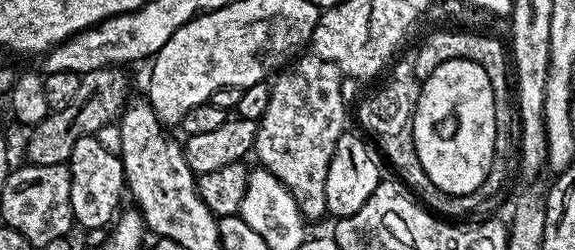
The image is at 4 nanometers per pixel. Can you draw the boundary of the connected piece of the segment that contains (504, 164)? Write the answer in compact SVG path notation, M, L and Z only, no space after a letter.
M487 36L484 42L478 42L478 58L482 58L482 67L484 72L488 72L488 84L492 84L492 92L494 93L494 107L496 108L496 132L498 139L494 145L494 159L490 165L490 171L486 177L486 184L480 188L476 188L476 192L471 194L445 194L440 188L436 188L436 184L432 184L432 180L422 178L424 168L420 164L418 154L410 154L410 150L390 150L390 154L394 154L394 159L389 162L392 170L395 170L397 177L400 179L407 191L421 205L429 208L435 215L445 216L450 220L458 220L461 214L466 214L469 210L477 208L481 202L486 202L489 198L494 198L502 190L502 185L506 182L506 177L510 174L510 161L515 161L518 152L518 136L520 127L518 124L518 116L516 113L516 98L512 93L512 78L508 73L508 50L498 38Z

